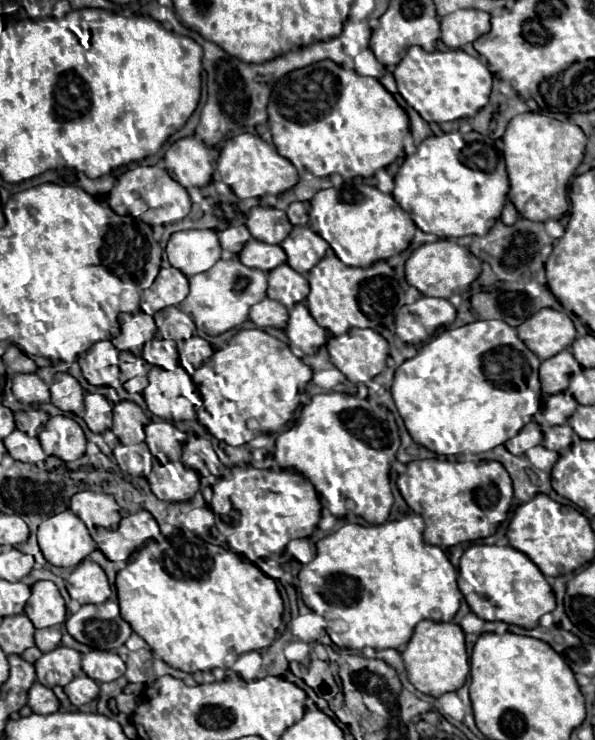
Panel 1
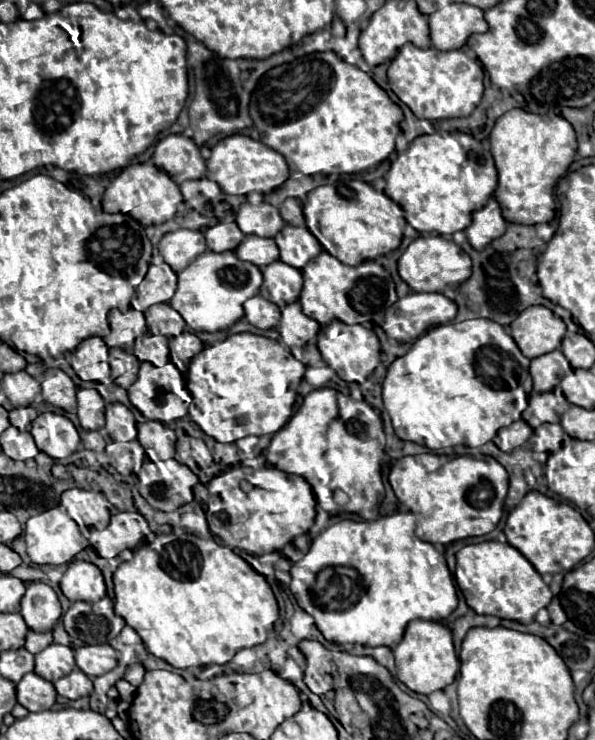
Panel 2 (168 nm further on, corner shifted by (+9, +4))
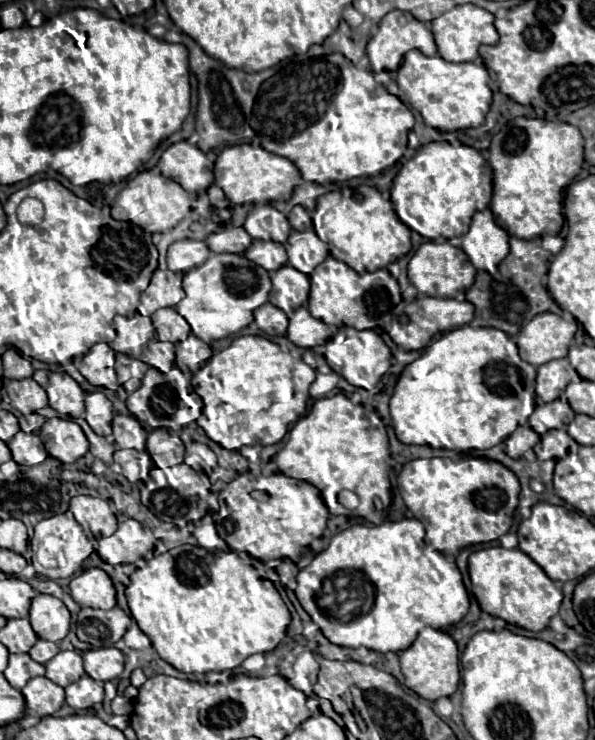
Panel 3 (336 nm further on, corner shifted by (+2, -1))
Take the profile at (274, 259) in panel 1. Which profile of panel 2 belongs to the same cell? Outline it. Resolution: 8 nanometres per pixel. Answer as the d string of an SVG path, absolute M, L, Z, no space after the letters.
M247 235L239 249L235 249L237 257L243 261L249 261L257 267L265 267L279 259L279 247L273 239L263 239L257 235Z

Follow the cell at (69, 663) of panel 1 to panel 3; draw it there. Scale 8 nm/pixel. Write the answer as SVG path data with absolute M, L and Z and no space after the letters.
M62 650L46 664L46 678L62 688L76 682L80 676L84 676L82 656L74 650Z

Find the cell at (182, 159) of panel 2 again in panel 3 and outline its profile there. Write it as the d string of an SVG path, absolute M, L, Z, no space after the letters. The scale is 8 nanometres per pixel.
M186 140L168 146L160 156L158 166L166 178L178 182L186 192L206 190L214 182L214 164L198 146L192 146Z

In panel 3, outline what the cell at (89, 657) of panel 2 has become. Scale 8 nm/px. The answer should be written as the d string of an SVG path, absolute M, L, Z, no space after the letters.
M114 646L88 650L88 652L82 654L82 658L84 658L86 674L90 678L94 678L96 682L114 680L124 670L124 654Z

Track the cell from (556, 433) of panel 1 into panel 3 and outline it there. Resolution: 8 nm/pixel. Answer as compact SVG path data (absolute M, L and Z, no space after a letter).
M552 429L540 436L540 442L534 446L538 460L560 460L574 451L571 438L566 430Z

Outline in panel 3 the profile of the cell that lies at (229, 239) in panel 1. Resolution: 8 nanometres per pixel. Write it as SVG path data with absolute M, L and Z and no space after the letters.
M226 228L222 232L216 232L216 234L210 234L206 238L206 244L210 246L212 252L234 252L234 254L244 254L246 248L250 246L252 238L246 234L244 228Z

